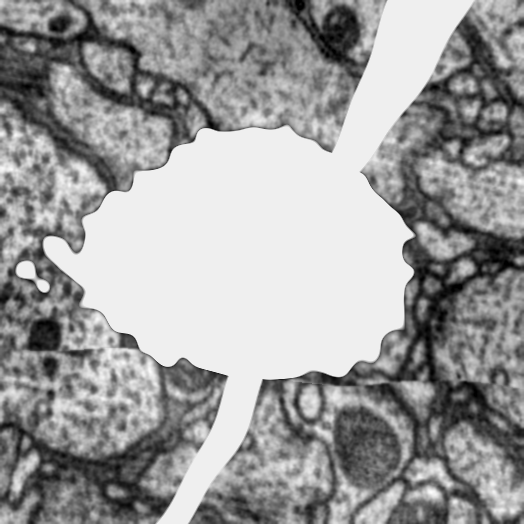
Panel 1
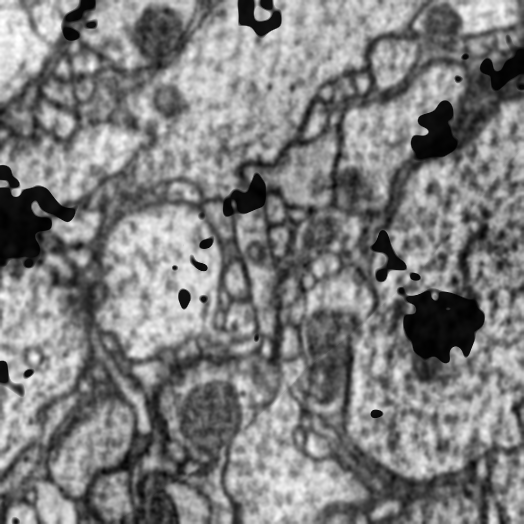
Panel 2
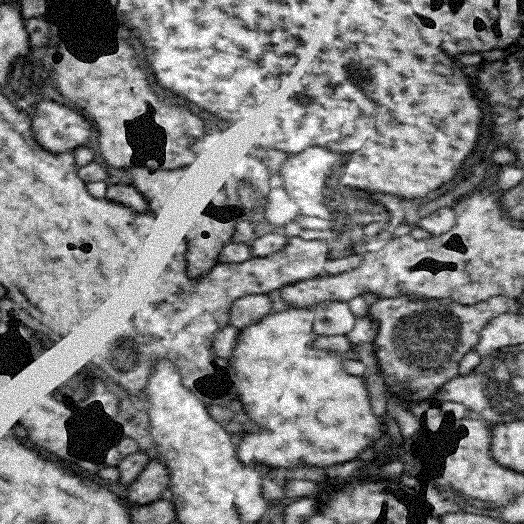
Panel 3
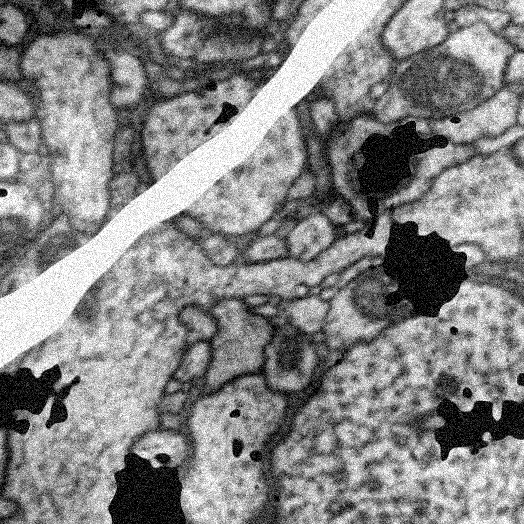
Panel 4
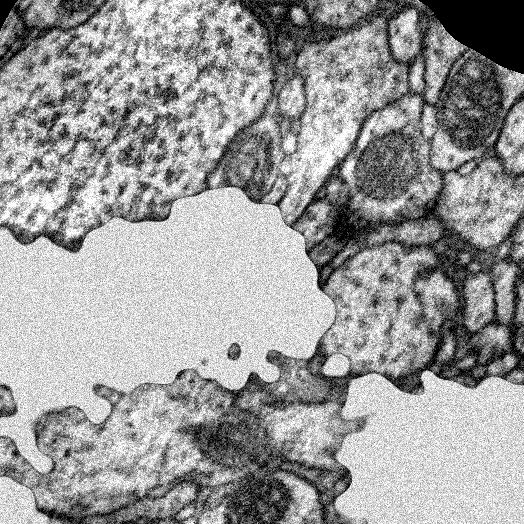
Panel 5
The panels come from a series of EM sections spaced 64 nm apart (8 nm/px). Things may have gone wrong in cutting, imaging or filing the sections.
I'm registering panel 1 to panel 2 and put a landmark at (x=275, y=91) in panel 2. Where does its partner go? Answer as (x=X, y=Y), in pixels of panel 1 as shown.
(x=234, y=96)

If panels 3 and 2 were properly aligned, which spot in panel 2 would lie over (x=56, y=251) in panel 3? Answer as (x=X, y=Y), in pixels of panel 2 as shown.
(x=267, y=50)

